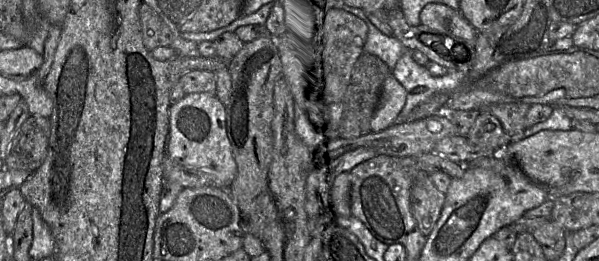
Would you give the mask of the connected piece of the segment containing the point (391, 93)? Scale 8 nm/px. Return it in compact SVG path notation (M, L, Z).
M391 72L383 82L379 101L371 119L371 131L378 132L393 125L406 102L406 90Z

